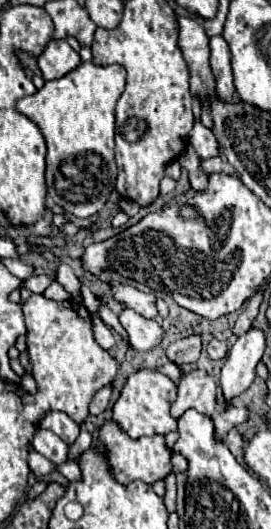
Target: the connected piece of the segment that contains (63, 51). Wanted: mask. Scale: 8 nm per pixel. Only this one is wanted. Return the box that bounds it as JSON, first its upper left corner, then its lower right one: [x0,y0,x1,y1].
[38,40,82,80]

